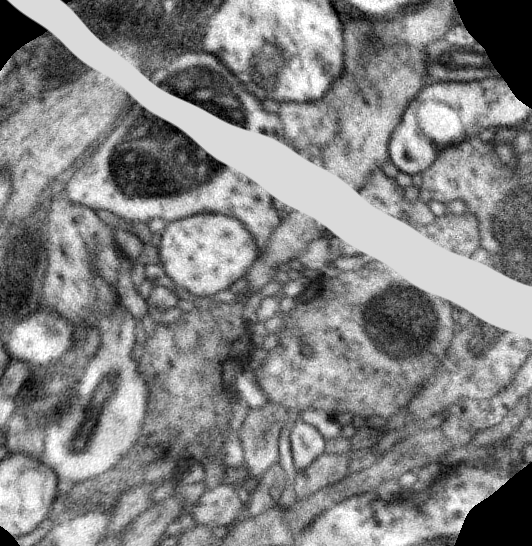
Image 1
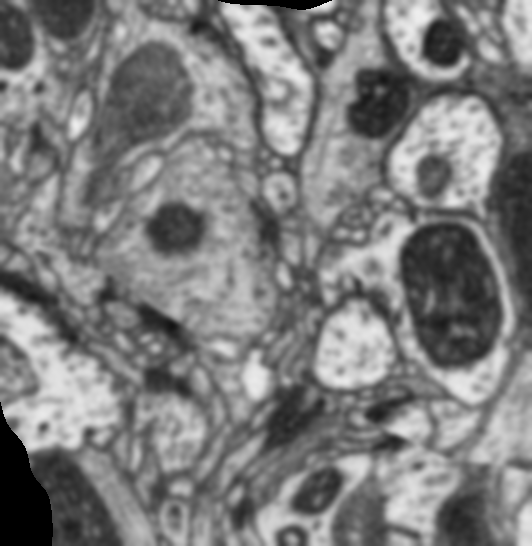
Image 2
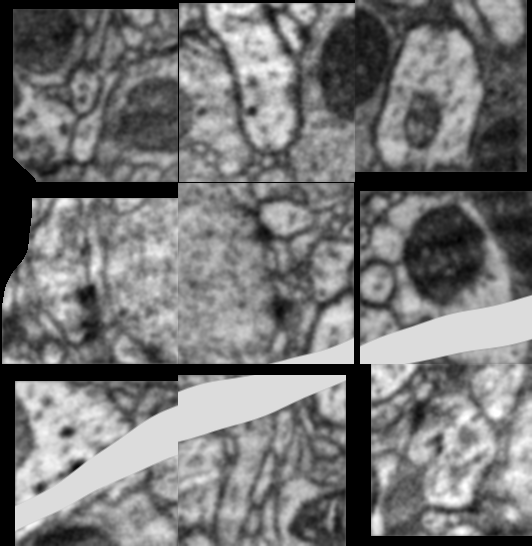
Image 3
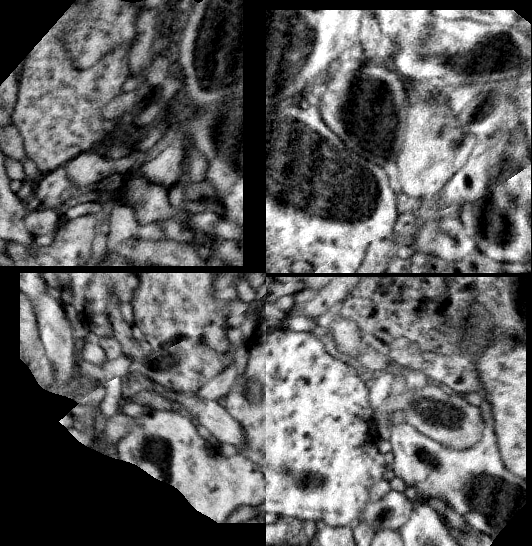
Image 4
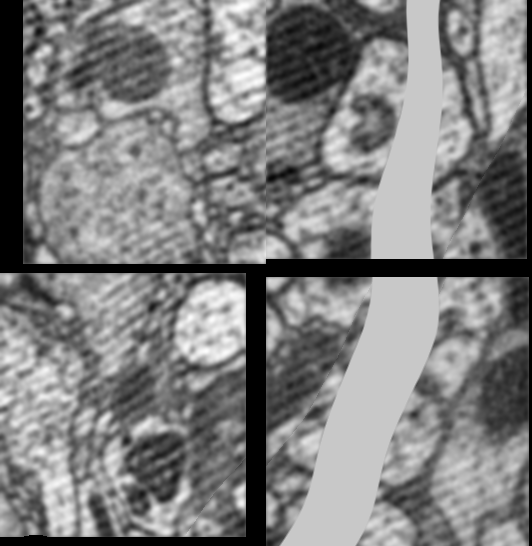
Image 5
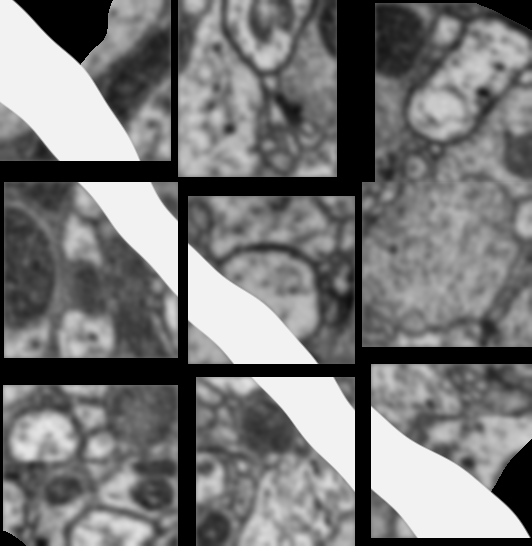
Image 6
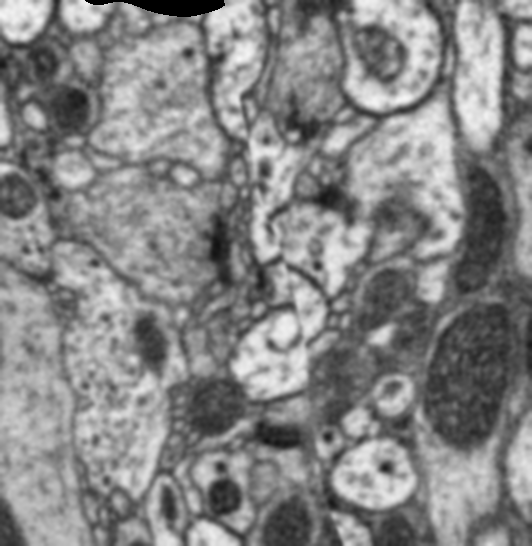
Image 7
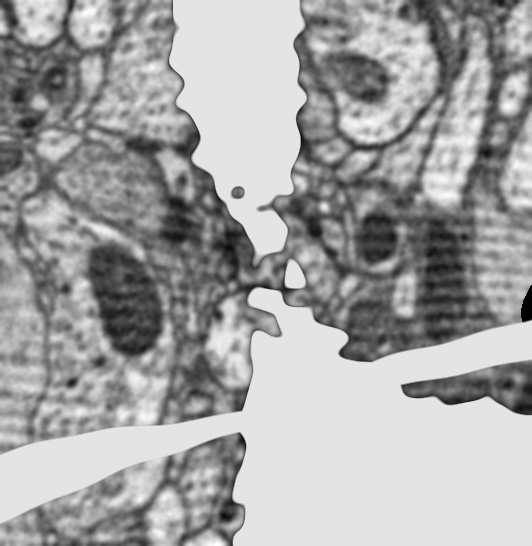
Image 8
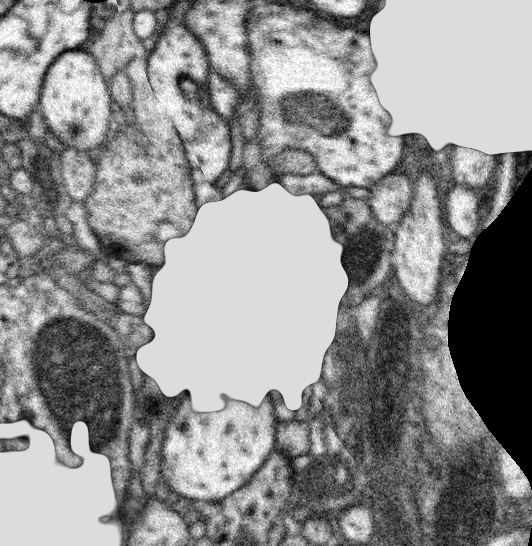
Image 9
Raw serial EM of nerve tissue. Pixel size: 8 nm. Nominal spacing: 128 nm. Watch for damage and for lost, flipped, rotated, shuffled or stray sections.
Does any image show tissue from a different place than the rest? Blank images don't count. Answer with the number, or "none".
4

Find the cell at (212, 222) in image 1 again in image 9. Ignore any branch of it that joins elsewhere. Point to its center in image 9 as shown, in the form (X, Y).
(223, 432)

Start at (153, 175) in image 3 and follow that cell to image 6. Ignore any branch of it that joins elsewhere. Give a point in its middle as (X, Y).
(531, 220)

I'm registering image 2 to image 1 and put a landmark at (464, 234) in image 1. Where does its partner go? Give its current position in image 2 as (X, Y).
(187, 147)

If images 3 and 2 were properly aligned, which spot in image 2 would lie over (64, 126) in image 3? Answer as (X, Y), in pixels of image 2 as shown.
(68, 103)

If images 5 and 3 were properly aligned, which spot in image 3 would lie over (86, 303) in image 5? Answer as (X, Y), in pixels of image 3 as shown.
(201, 339)

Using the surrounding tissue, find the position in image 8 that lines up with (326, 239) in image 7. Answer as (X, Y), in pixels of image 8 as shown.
(313, 265)

